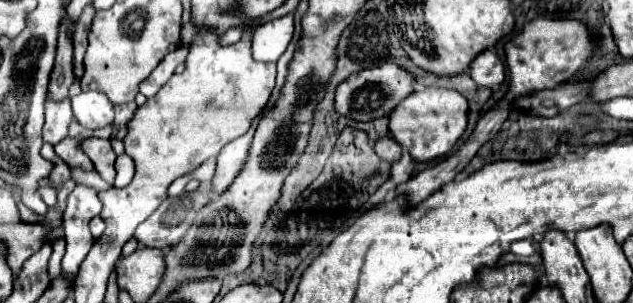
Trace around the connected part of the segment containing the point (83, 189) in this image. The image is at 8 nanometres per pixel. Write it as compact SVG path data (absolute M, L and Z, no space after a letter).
M76 186L72 190L72 194L68 196L68 206L64 210L64 234L66 234L66 254L62 258L62 276L70 282L70 286L74 286L74 278L78 274L78 268L82 264L82 260L86 258L86 254L90 252L92 244L94 244L94 238L88 230L88 222L98 216L102 210L102 202L98 200L98 192L94 188L88 188L88 186Z

